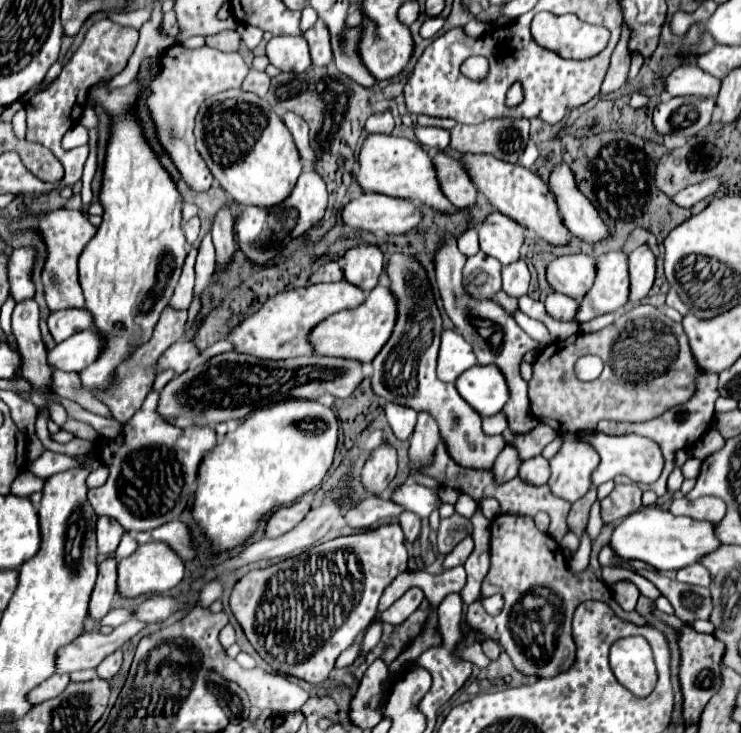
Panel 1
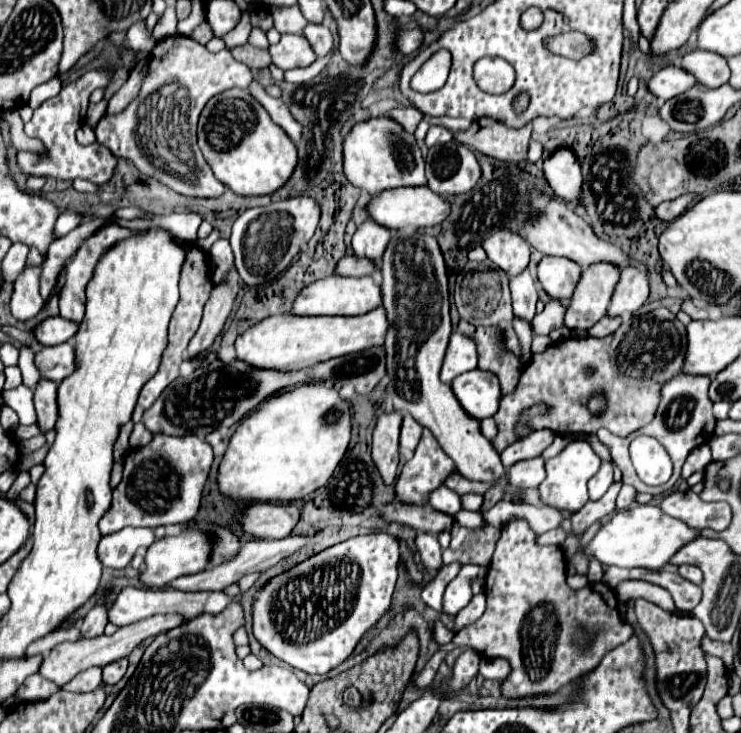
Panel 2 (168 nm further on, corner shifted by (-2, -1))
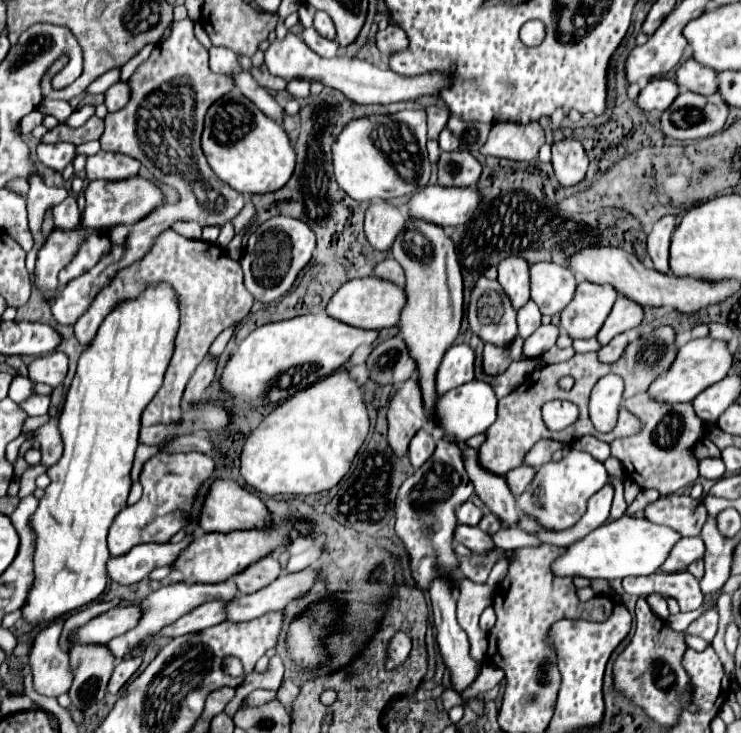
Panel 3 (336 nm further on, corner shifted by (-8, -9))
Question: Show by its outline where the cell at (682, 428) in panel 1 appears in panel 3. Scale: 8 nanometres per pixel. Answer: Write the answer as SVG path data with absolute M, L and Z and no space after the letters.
M640 393L624 405L644 423L644 429L638 435L610 443L612 457L622 463L626 475L638 483L640 489L656 489L660 495L672 495L678 489L692 485L698 479L698 461L692 455L692 447L704 437L704 421L696 417L692 403L660 405L660 401L652 401L648 393Z

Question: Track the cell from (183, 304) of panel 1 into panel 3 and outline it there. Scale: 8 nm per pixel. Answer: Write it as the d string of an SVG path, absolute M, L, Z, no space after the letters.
M246 195L246 204L242 211L231 221L234 226L235 233L239 233L245 225L249 222L251 217L254 216L254 207L252 207L251 195Z

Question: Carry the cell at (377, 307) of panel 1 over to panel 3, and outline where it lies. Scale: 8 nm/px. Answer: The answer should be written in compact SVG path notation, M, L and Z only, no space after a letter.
M310 313L280 323L268 323L254 329L228 359L222 375L222 387L230 393L248 395L252 405L276 405L300 389L332 375L360 345L374 345L376 339L378 331L350 327L326 313Z

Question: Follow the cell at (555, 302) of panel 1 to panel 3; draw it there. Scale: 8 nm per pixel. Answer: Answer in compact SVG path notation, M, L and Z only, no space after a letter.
M550 323L550 325L542 325L538 327L526 341L524 341L524 355L526 357L540 357L544 355L550 347L556 345L560 329Z

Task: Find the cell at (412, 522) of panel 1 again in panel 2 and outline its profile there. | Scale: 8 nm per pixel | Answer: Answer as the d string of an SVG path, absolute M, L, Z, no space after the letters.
M420 533L416 537L416 545L418 545L418 553L422 557L422 565L426 569L426 573L430 577L434 577L442 567L442 547L438 543L438 537L432 533Z

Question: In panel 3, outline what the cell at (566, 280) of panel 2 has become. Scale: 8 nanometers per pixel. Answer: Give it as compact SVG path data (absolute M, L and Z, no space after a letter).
M534 263L530 267L532 301L540 307L542 315L560 313L574 297L574 273L556 263Z

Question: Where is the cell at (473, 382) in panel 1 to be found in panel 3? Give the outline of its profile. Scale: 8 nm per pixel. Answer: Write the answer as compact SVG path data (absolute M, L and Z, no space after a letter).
M474 379L466 385L450 389L436 403L436 417L440 421L438 425L442 429L442 439L466 441L478 433L484 433L496 421L496 405L498 405L496 393L492 393L492 387L484 381Z

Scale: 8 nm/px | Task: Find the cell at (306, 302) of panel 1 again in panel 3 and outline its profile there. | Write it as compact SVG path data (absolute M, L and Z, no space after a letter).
M364 277L364 279L352 279L344 283L328 301L326 313L342 323L348 323L352 327L362 329L384 329L394 327L400 319L400 311L406 305L404 289L398 285L392 285L390 281L378 279L378 277Z

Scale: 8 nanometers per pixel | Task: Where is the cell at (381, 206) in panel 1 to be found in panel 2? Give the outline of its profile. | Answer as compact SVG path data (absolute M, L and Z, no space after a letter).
M398 187L398 189L386 189L380 197L374 197L368 205L368 215L374 217L380 225L386 225L388 229L406 229L406 227L432 227L442 223L450 215L450 203L436 195L430 187Z

